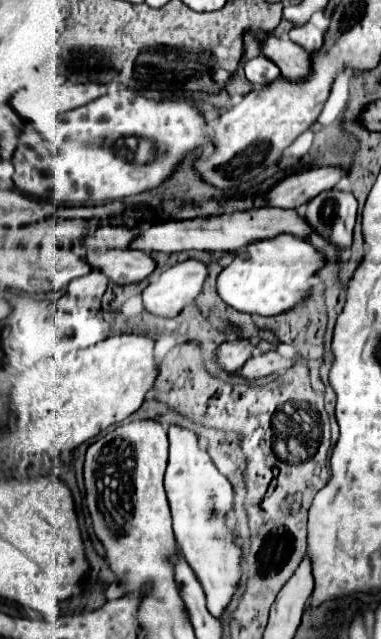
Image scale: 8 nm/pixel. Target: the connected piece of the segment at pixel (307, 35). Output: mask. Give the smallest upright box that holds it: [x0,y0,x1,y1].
[291,24,323,52]

